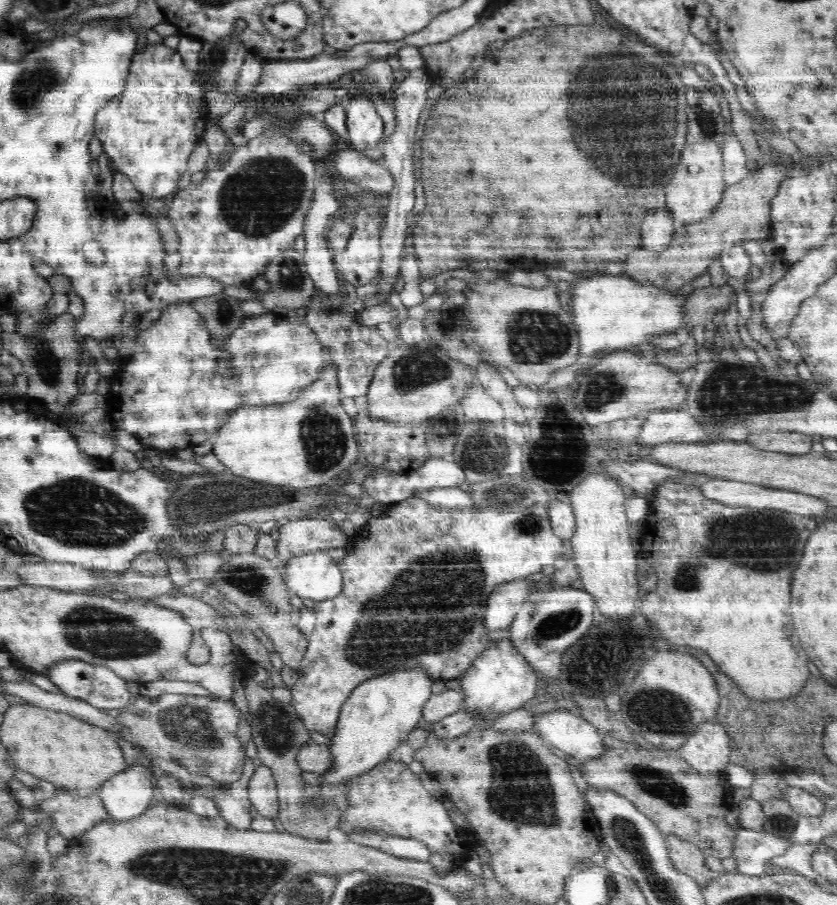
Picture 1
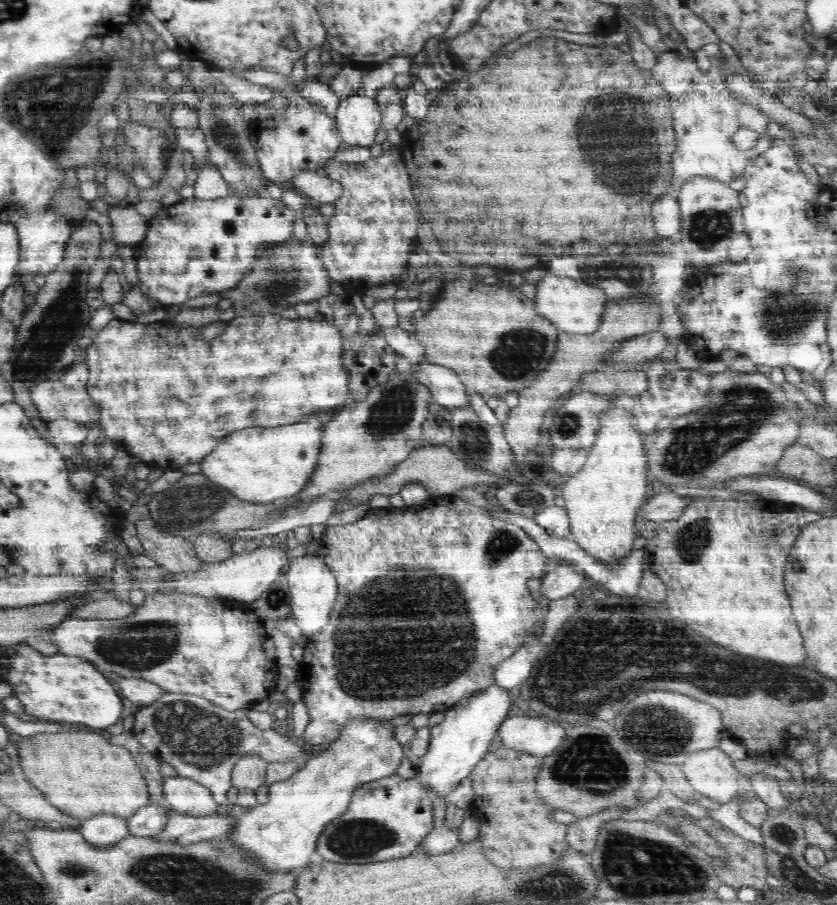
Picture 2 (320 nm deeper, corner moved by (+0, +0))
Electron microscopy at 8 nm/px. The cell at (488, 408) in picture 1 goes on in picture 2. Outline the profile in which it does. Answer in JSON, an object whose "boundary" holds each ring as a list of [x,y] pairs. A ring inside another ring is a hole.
{"boundary":[[[425,360],[420,362],[420,366],[414,370],[414,373],[415,379],[422,386],[430,388],[434,403],[450,406],[450,408],[464,406],[462,410],[468,408],[466,388],[460,384],[461,380],[458,380],[458,376],[452,369],[432,365]]]}

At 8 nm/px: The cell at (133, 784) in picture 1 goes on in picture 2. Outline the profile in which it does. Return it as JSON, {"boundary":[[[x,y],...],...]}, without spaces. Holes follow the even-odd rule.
{"boundary":[[[113,814],[92,816],[84,820],[78,829],[88,845],[104,849],[114,847],[128,836],[127,819]]]}

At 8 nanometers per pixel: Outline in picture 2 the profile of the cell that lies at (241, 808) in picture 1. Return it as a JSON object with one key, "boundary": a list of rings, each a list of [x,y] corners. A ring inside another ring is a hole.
{"boundary":[[[187,777],[164,778],[163,793],[165,804],[177,813],[204,816],[220,814],[224,808],[222,799]]]}

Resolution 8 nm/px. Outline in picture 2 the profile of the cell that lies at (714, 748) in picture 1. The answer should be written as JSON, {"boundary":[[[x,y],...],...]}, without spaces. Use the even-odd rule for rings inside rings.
{"boundary":[[[719,746],[704,751],[693,752],[681,765],[683,774],[691,787],[706,798],[720,804],[730,802],[740,786],[741,776],[734,767],[734,760],[728,757]]]}

